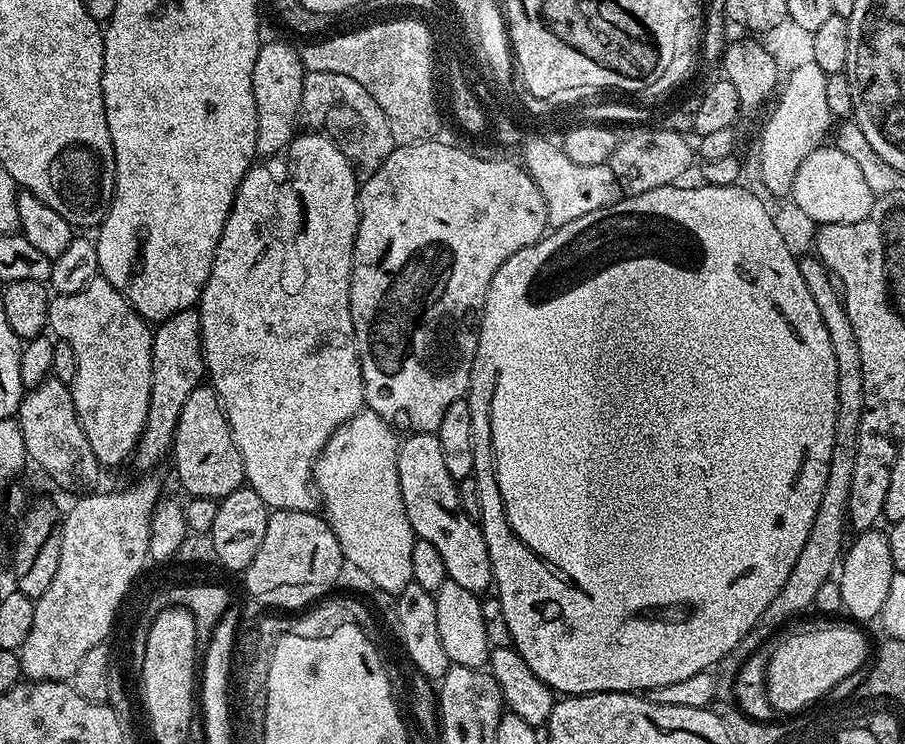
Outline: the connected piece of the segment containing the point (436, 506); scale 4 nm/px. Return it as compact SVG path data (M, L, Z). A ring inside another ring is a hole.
M413 432L400 440L398 450L398 482L402 486L402 502L406 506L406 518L410 518L410 526L417 537L429 540L438 546L438 554L442 554L442 562L446 562L446 574L449 580L458 582L465 590L477 594L493 587L490 554L486 554L486 538L482 538L479 523L463 509L460 501L458 481L450 478L446 471L442 450L438 446L438 438L434 432Z

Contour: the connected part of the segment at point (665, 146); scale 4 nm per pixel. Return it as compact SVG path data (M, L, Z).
M666 129L638 130L633 136L619 141L611 158L614 178L618 178L621 193L637 196L646 190L676 184L679 176L687 170L694 160L694 148L687 144L685 137L678 132Z

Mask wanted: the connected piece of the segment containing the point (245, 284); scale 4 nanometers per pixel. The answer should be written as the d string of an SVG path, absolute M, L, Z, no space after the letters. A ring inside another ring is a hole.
M308 134L312 136L297 135L287 144L279 155L273 155L271 158L261 159L253 163L248 169L248 173L242 178L242 182L236 191L236 197L232 203L232 209L228 212L226 226L222 230L222 238L216 247L214 262L210 270L210 278L204 284L204 289L200 291L198 301L198 311L200 313L200 333L202 334L202 350L204 351L204 366L207 379L210 381L210 387L216 391L216 396L220 399L220 405L224 407L224 416L228 419L228 425L232 431L234 442L240 451L240 457L244 463L244 478L247 487L252 488L262 498L262 502L268 504L269 509L279 510L281 512L316 512L318 508L318 496L314 491L314 481L312 479L312 467L320 457L320 451L326 446L326 442L334 434L338 426L342 426L348 421L355 412L361 411L365 407L364 402L364 383L362 382L362 370L360 369L360 359L356 353L356 339L354 338L354 322L350 314L350 282L352 281L352 255L354 254L354 242L356 241L356 231L360 221L360 201L358 199L358 177L352 167L352 163L343 156L342 150L334 146L334 142L327 136L319 134Z

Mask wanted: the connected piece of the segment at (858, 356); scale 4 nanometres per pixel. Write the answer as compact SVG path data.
M809 254L809 256L801 255L799 262L802 278L806 282L806 290L810 290L810 298L814 298L814 306L818 306L818 314L822 314L822 322L830 334L830 347L834 349L834 366L838 370L838 402L834 418L834 450L830 454L830 474L826 474L826 490L822 490L822 506L818 506L818 514L814 514L814 526L810 526L806 546L802 546L802 554L798 554L798 562L794 562L794 570L790 570L790 578L784 580L778 598L774 598L774 602L770 602L767 610L761 612L760 620L752 631L741 638L734 651L724 656L715 669L716 700L720 702L727 696L729 699L733 695L736 671L744 665L747 656L761 651L765 647L764 643L787 620L792 620L799 612L813 607L814 594L818 594L822 582L833 579L846 548L844 528L846 532L850 482L854 478L854 458L858 458L858 426L862 426L864 409L862 354L858 350L858 338L854 334L854 326L850 326L850 314L846 314L844 309L844 297L838 291L828 269L824 267L823 260L815 254Z

